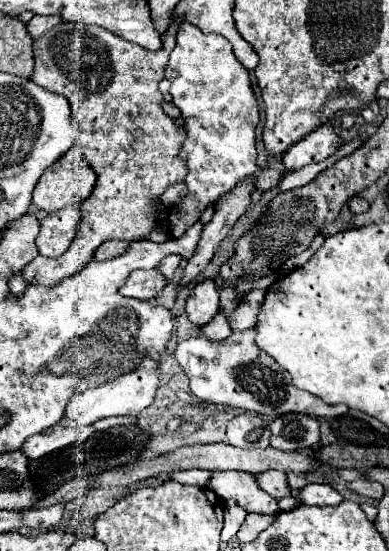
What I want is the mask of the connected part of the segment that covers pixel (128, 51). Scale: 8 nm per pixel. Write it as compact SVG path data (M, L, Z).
M33 16L27 22L27 30L33 38L35 68L33 82L65 96L73 110L73 124L79 130L75 144L81 148L85 160L97 174L97 184L91 196L81 204L81 222L75 240L59 258L37 256L31 264L23 268L23 276L29 284L53 286L59 280L79 272L91 258L99 244L105 240L137 240L151 234L157 226L155 200L173 184L183 182L187 176L187 162L179 158L181 146L185 142L185 128L179 126L171 116L161 110L163 94L159 92L159 82L165 78L163 70L167 66L169 54L165 50L149 52L139 44L121 40L113 32L99 26L83 26L75 22L65 22L61 16Z

